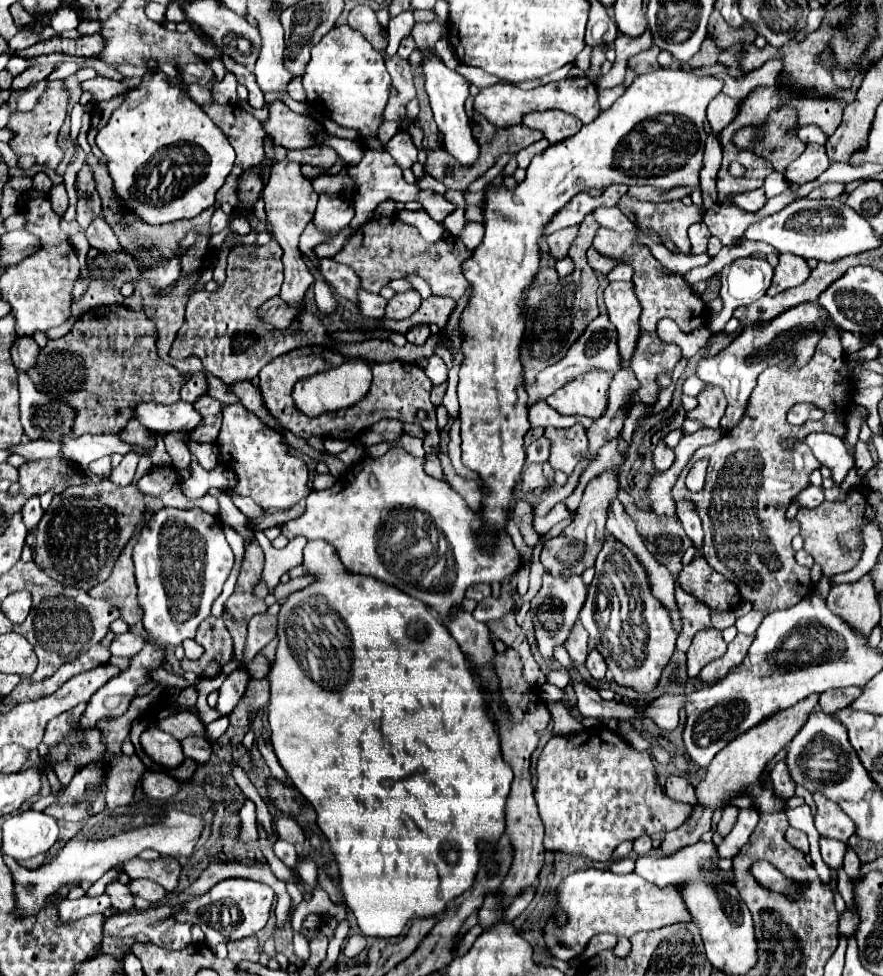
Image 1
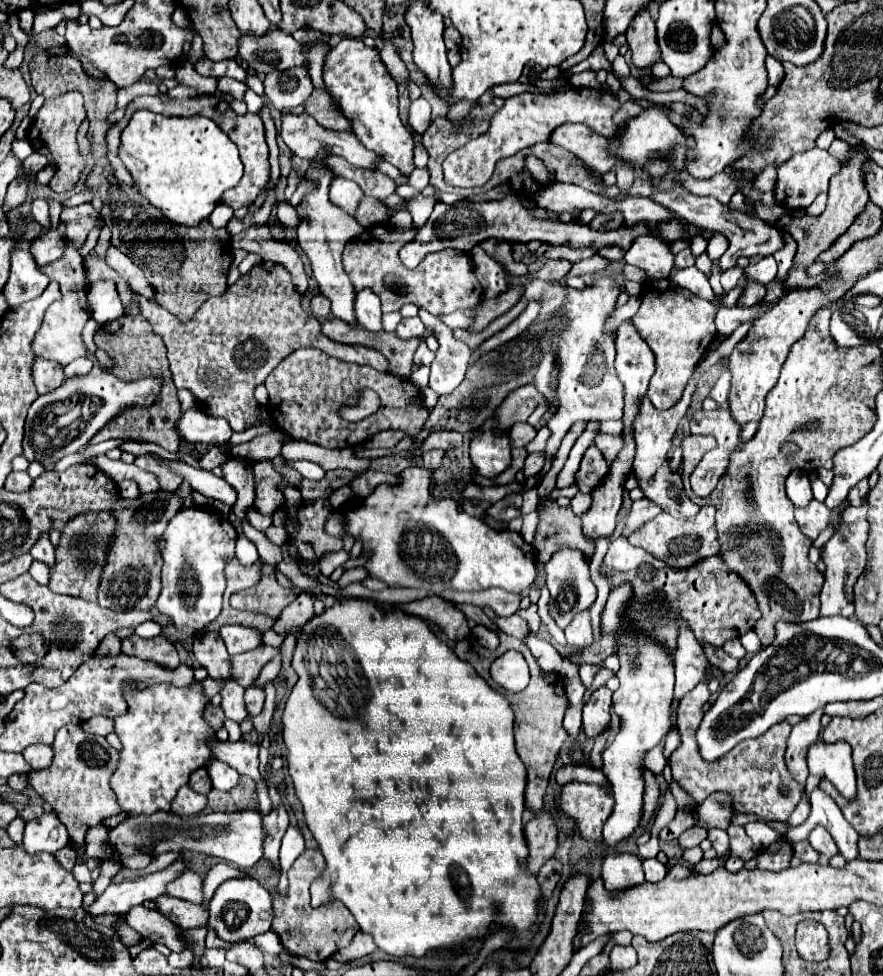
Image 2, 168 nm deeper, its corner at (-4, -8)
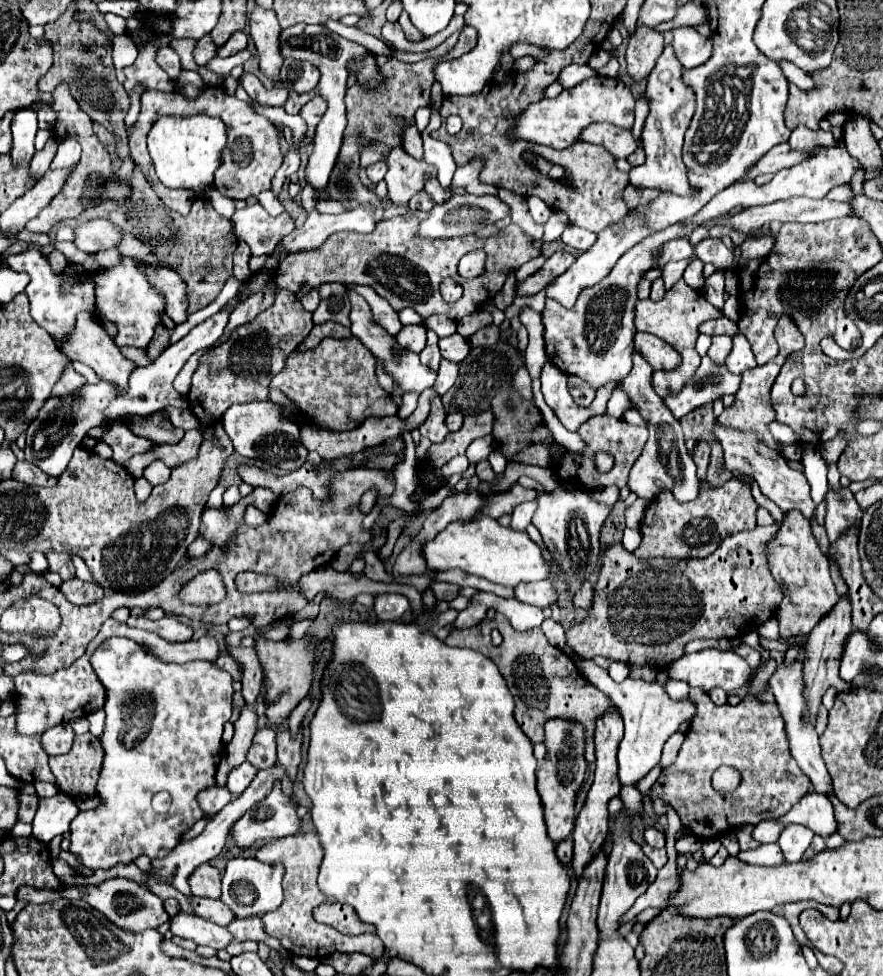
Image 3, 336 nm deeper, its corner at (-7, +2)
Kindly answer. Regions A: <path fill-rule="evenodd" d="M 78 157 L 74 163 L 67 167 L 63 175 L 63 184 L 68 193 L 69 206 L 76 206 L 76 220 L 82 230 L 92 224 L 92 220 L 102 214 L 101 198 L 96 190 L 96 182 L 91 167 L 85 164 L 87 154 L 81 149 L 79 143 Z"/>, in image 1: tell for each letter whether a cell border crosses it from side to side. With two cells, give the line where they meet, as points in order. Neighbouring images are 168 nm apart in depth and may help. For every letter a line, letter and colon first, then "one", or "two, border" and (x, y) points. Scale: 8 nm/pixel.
A: two, border (84, 163), (76, 174), (75, 189), (78, 195), (76, 206)

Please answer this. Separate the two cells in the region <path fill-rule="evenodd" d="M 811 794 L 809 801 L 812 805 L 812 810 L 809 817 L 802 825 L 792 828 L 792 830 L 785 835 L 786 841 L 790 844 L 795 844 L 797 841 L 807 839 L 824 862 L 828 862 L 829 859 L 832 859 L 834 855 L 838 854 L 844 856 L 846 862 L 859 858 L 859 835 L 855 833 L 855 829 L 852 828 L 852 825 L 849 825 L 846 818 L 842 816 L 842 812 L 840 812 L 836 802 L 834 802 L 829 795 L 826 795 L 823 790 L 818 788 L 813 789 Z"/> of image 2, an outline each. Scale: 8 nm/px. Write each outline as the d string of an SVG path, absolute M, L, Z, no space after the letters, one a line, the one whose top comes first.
M818 788L813 789L811 794L809 801L812 805L812 810L809 817L802 825L792 828L785 835L786 841L790 844L795 844L797 841L807 839L815 826L820 826L820 828L826 829L830 833L836 843L839 854L844 856L846 862L859 858L859 835L855 833L852 825L849 825L846 818L842 816L842 812L840 812L836 802Z
M815 826L809 833L807 841L810 842L810 845L818 852L824 862L828 862L834 855L839 854L839 850L830 833L826 829L820 828L820 826Z

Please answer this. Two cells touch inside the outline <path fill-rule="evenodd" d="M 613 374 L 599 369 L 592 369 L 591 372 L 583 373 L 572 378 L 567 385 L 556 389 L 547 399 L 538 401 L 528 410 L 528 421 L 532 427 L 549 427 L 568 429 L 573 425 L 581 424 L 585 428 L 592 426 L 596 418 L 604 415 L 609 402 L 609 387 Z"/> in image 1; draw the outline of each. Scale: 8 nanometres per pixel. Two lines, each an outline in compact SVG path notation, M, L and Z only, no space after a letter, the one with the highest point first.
M592 369L556 389L546 403L562 416L584 415L596 420L607 409L612 378L612 373Z
M546 400L538 401L532 408L528 410L528 421L532 423L532 427L549 427L558 429L568 429L573 425L581 424L585 428L589 428L595 419L585 417L584 415L562 416L558 412L551 409Z

